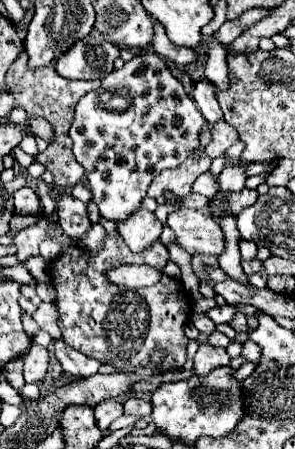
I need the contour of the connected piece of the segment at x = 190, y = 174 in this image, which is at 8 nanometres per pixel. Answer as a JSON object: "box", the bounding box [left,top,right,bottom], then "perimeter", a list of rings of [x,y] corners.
{"box":[147,154,211,198],"perimeter":[[[203,154],[199,160],[189,158],[181,166],[161,172],[149,186],[147,194],[153,198],[159,198],[165,192],[173,192],[175,196],[187,196],[191,194],[191,184],[195,182],[195,178],[207,172],[209,166],[211,166],[211,160],[207,158],[207,154]]]}

